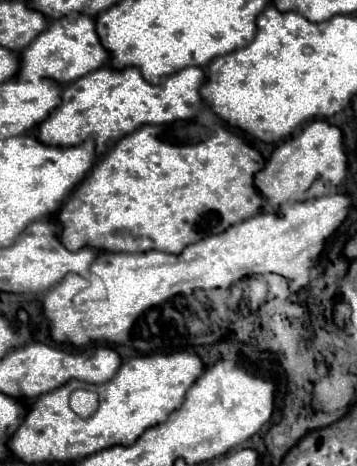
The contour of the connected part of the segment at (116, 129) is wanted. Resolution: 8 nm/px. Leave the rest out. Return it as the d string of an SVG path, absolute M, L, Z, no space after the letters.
M101 67L63 87L61 103L37 125L37 139L53 147L73 147L91 139L95 153L105 155L125 133L141 125L161 125L193 117L201 107L199 85L203 79L203 69L189 67L169 75L161 85L149 85L135 67L123 71Z

